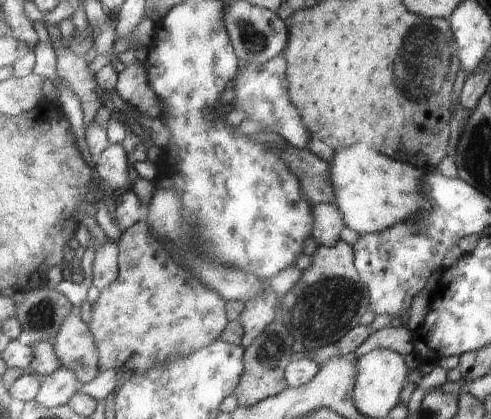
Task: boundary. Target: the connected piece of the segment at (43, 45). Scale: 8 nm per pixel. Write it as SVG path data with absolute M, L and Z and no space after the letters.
M37 20L33 23L34 29L38 31L38 36L40 37L38 45L33 49L36 56L33 74L52 79L55 77L55 74L57 74L58 63L58 55L53 45L54 38L43 22Z

